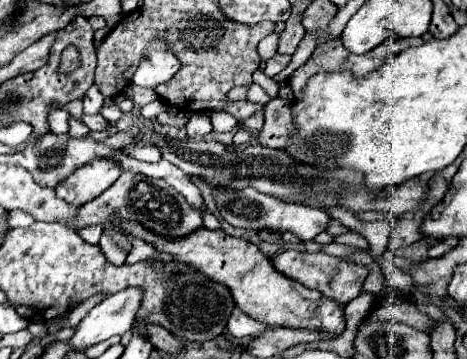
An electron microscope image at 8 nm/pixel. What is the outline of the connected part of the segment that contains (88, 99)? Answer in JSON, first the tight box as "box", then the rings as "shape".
{"box":[83,86,105,114],"shape":[[[91,86],[91,88],[87,90],[87,96],[83,98],[83,112],[85,112],[85,114],[99,114],[103,102],[105,102],[105,100],[103,100],[101,92],[99,92],[95,86]]]}

